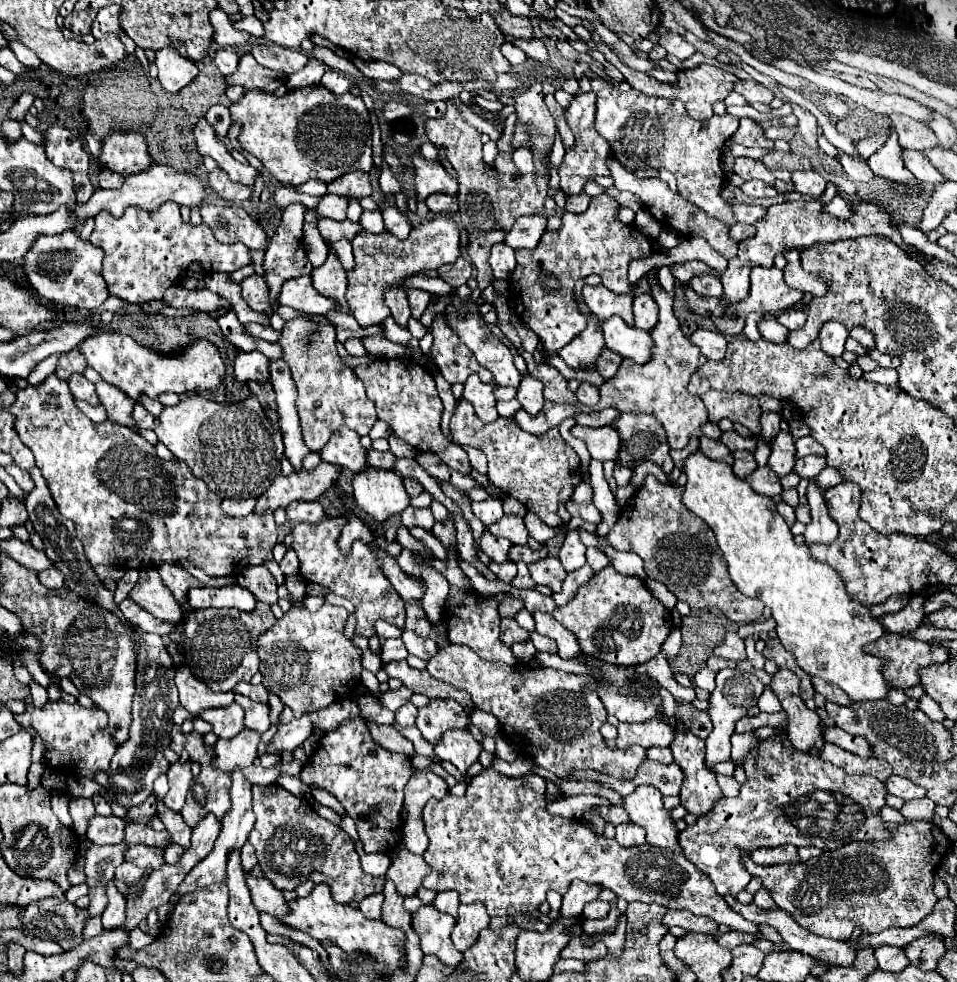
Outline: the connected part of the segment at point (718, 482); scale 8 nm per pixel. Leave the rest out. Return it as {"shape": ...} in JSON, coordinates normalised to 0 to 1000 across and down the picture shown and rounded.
{"shape":[[[730,459],[718,465],[714,480],[718,482],[718,494],[714,502],[716,516],[724,524],[732,526],[745,539],[749,553],[755,561],[755,567],[762,575],[762,586],[766,594],[770,596],[770,600],[776,606],[795,610],[801,618],[806,618],[808,630],[812,632],[812,649],[818,655],[818,659],[833,669],[835,679],[845,687],[858,689],[879,700],[893,716],[925,712],[927,704],[933,702],[921,683],[925,677],[925,671],[918,671],[902,663],[906,655],[923,649],[925,641],[921,632],[914,630],[904,616],[900,616],[898,612],[891,612],[883,604],[885,602],[883,592],[877,588],[877,584],[868,579],[868,575],[850,569],[845,565],[843,555],[833,555],[829,551],[824,535],[812,522],[810,510],[806,506],[799,506],[787,500],[778,488],[768,486],[764,480],[764,474],[747,471]]]}

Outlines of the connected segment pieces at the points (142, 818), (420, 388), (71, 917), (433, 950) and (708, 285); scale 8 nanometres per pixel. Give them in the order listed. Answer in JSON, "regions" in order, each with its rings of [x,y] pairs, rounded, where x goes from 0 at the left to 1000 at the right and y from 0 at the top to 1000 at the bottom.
{"regions":[[[[158,810],[158,812],[154,812],[154,816],[149,818],[149,820],[143,820],[143,822],[137,822],[135,824],[135,832],[139,834],[139,836],[143,836],[143,838],[154,838],[154,834],[162,828],[162,810]]],[[[394,366],[386,372],[373,372],[369,376],[373,384],[381,390],[383,402],[392,408],[394,425],[411,437],[411,441],[427,451],[432,457],[440,461],[455,461],[461,465],[463,471],[467,471],[471,478],[488,484],[492,480],[492,471],[488,467],[488,461],[484,455],[467,449],[461,441],[461,421],[463,421],[463,410],[457,402],[455,388],[450,380],[438,372],[429,370],[425,366]]],[[[62,915],[30,920],[22,932],[22,938],[30,948],[37,948],[41,956],[62,960],[66,968],[74,968],[87,960],[91,936],[91,926],[80,926],[76,920]]],[[[442,922],[432,930],[432,946],[440,954],[440,966],[444,973],[457,973],[463,983],[480,983],[484,970],[480,970],[471,958],[475,936],[467,930],[459,930],[450,922]]],[[[730,280],[730,282],[724,282],[720,286],[720,292],[726,294],[726,298],[739,300],[739,302],[753,302],[755,300],[753,286],[747,280]]]]}

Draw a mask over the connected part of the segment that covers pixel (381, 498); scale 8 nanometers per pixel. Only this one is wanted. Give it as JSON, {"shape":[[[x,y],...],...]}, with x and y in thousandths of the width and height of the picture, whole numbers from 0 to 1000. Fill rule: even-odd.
{"shape":[[[379,478],[369,488],[369,506],[373,514],[394,533],[419,522],[427,514],[421,486],[402,478]]]}

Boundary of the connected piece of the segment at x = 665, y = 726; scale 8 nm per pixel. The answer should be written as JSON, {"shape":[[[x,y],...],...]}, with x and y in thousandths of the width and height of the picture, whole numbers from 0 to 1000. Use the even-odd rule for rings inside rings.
{"shape":[[[680,732],[674,736],[647,736],[645,738],[645,761],[653,763],[655,759],[670,759],[672,763],[678,761],[699,761],[705,751],[705,740],[691,732]]]}

